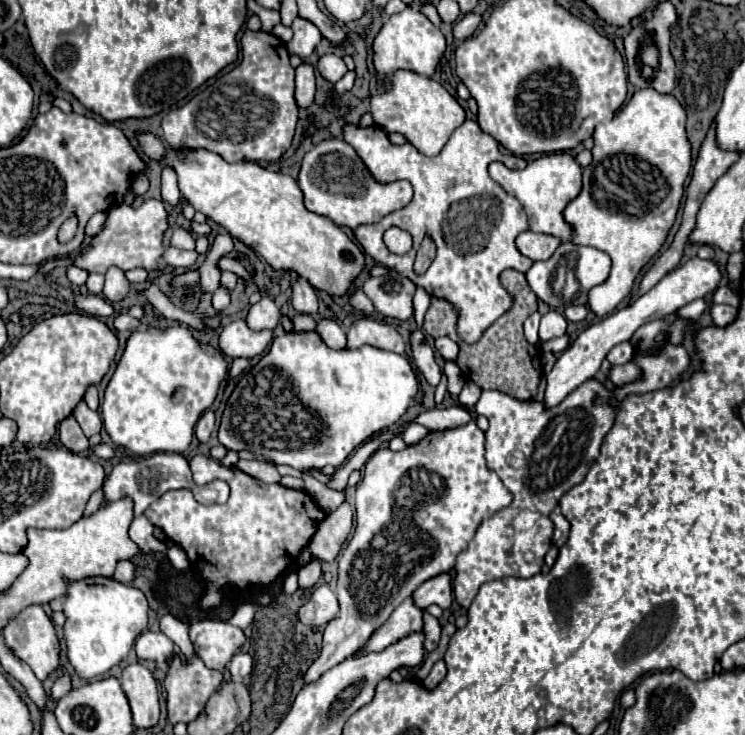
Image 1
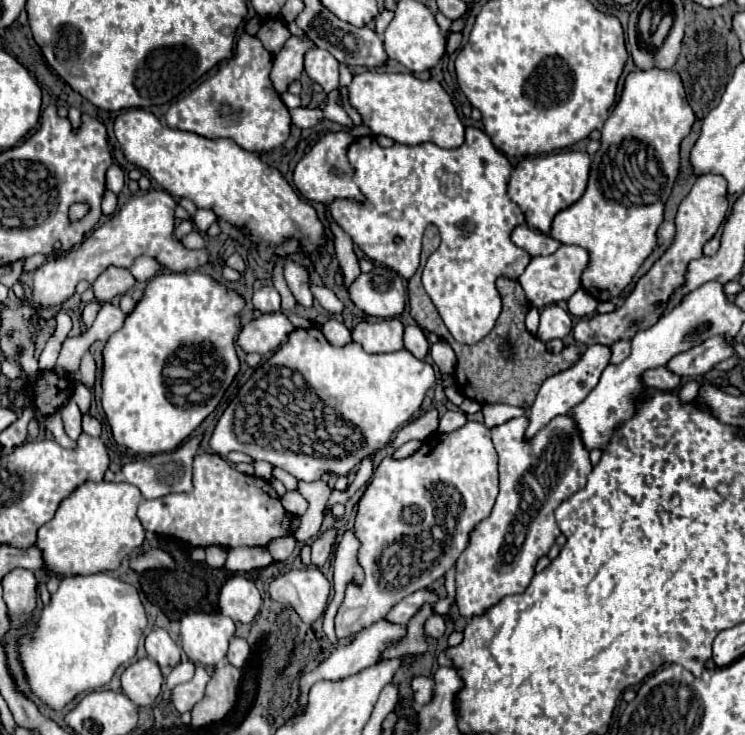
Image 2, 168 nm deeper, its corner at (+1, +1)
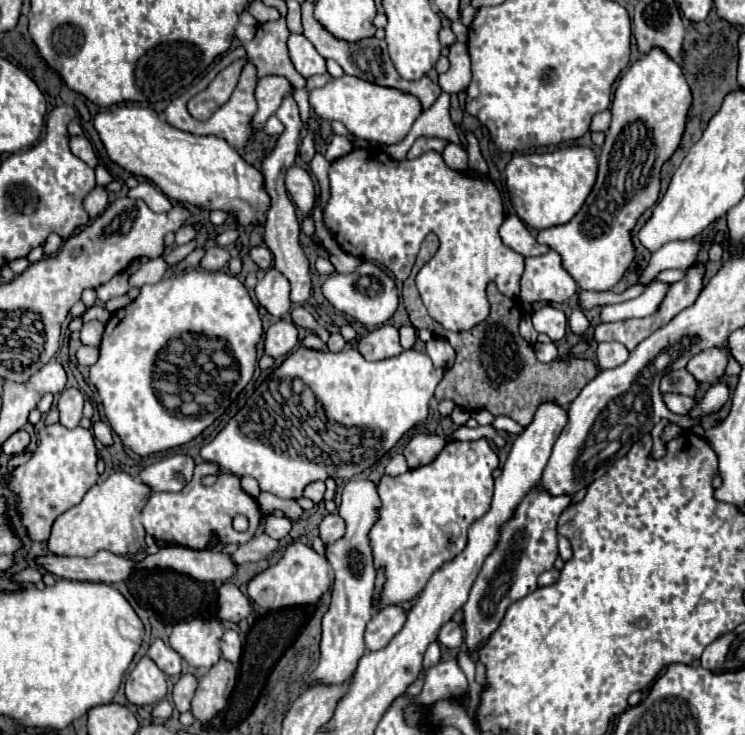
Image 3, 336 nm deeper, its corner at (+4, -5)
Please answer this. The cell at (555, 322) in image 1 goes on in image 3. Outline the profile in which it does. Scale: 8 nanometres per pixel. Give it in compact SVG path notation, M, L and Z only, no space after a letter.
M542 306L540 310L534 310L532 324L534 324L536 332L550 336L552 342L562 340L566 334L566 328L568 328L568 320L566 320L564 312L556 310L552 306Z

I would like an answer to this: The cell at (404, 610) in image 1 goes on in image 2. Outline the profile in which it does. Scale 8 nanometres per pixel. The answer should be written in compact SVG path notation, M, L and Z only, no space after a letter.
M375 622L373 626L361 630L353 642L349 642L349 646L339 646L337 650L333 650L333 654L321 662L315 670L307 672L301 676L301 682L299 682L299 700L297 700L297 714L301 714L307 706L307 694L309 694L309 688L315 684L315 682L321 682L321 680L331 680L331 682L339 682L343 678L349 678L353 674L359 674L361 670L369 668L375 664L377 660L377 654L381 654L381 650L385 650L385 646L389 646L389 642L397 642L397 638L401 638L401 630L405 630L403 626L393 626L391 622Z

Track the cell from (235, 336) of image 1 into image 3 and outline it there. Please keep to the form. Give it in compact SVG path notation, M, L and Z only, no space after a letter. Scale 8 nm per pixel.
M278 320L266 330L264 338L264 354L272 358L286 356L290 350L298 346L298 328L292 322Z

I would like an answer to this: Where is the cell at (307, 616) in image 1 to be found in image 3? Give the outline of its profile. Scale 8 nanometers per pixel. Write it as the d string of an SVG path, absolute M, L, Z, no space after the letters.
M294 542L286 548L284 556L278 564L270 566L262 574L258 574L248 584L248 596L254 604L260 604L264 608L276 610L282 606L308 606L316 604L324 592L330 588L330 576L328 576L328 562L324 556L316 554L310 546L302 542Z

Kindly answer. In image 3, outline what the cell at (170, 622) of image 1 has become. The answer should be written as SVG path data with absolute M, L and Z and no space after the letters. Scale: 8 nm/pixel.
M166 699L160 701L152 710L153 719L168 719L171 717L173 712L173 705L169 703Z

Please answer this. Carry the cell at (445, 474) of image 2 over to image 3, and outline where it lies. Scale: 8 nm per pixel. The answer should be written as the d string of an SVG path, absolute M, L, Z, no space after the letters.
M480 438L474 442L448 442L434 462L408 470L400 476L384 474L380 478L376 488L382 500L382 508L378 508L378 520L374 522L374 528L370 528L368 536L370 536L370 548L374 552L374 568L384 570L386 582L378 598L372 602L374 612L390 604L402 604L418 596L428 584L430 576L438 568L442 568L442 564L454 560L454 556L458 556L462 548L466 548L468 528L490 510L494 492L492 472L496 468L498 468L496 452L490 448L486 438Z

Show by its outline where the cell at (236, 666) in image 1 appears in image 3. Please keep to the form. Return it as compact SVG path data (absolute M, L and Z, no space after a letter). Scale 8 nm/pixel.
M224 630L222 636L222 658L230 660L232 664L238 664L242 652L242 642L234 630Z

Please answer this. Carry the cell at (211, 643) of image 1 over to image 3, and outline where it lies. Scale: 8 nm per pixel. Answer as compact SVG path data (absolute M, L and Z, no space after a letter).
M190 620L180 622L174 626L170 634L170 646L194 668L212 668L220 660L220 638L224 634L224 628L218 620Z

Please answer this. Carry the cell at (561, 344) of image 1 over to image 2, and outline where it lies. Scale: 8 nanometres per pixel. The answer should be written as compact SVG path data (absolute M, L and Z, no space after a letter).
M707 174L705 178L699 178L687 198L681 202L675 224L677 224L677 236L673 244L667 248L667 252L653 264L653 268L637 282L631 296L623 302L621 308L617 308L611 314L593 314L587 318L581 318L573 330L573 337L577 342L585 346L603 344L609 346L615 340L631 340L639 330L651 328L663 314L667 300L685 284L685 272L691 260L697 260L703 256L703 244L709 242L717 228L721 226L723 218L727 214L727 198L725 198L725 180L717 178L713 174Z

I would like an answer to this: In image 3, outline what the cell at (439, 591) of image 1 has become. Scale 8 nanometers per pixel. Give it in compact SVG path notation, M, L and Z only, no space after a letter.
M386 606L380 612L376 612L366 626L366 646L368 650L380 650L384 648L394 634L400 632L400 628L406 622L406 610L400 606Z

